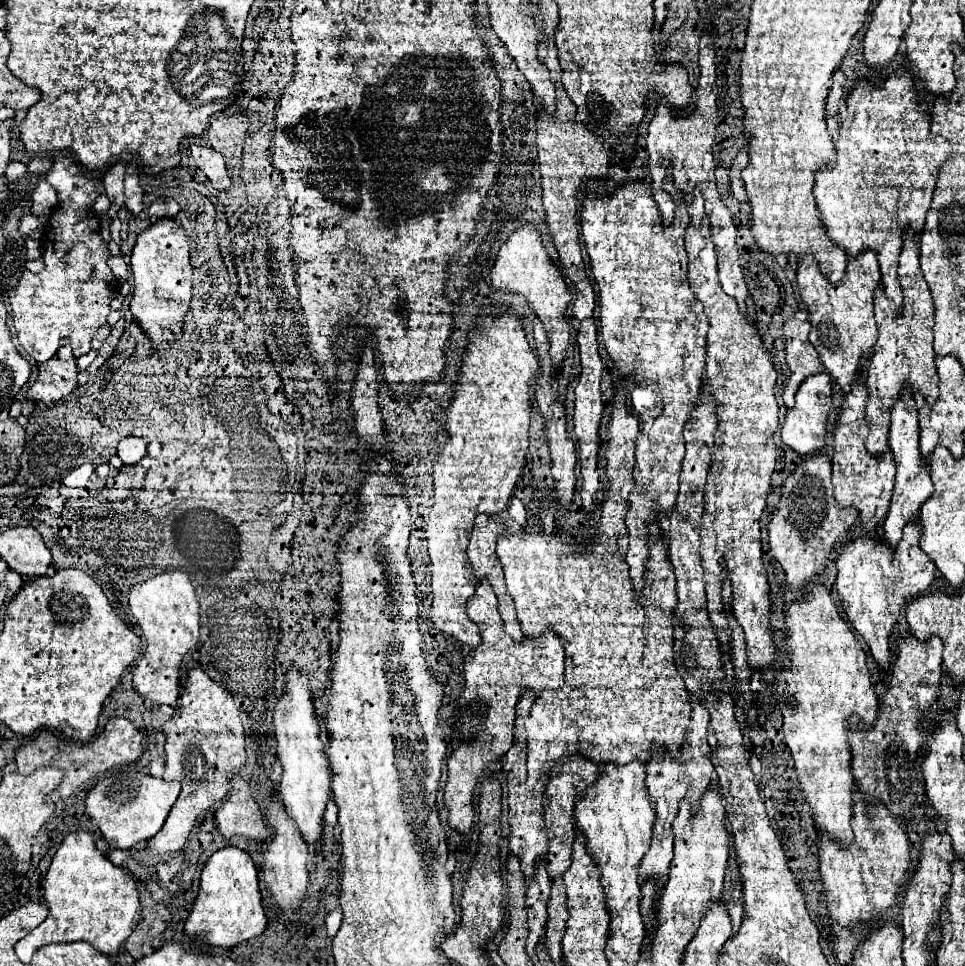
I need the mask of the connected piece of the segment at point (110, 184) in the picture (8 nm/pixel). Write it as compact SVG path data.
M119 161L103 177L103 185L111 201L111 209L109 209L111 217L117 217L117 211L123 205L123 175L125 175L125 163Z

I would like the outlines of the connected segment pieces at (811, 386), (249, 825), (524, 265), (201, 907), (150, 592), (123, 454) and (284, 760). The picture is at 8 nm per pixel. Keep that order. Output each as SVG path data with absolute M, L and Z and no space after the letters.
M827 373L811 375L807 381L801 383L797 391L797 403L793 409L787 411L785 423L781 429L781 439L785 445L789 445L799 455L813 455L825 445L825 425L827 425L827 413L831 409L831 377Z
M239 775L231 777L231 789L227 799L215 811L215 823L223 837L245 835L249 839L265 841L271 831L265 825L263 813L255 803L249 783Z
M533 225L517 227L511 233L511 237L501 245L501 249L497 253L497 261L491 269L490 278L495 289L517 287L517 293L525 295L527 303L533 307L533 311L545 325L550 343L551 359L555 363L555 367L561 367L563 359L565 359L565 347L569 345L569 325L565 321L565 311L571 301L571 289L565 283L559 267L551 261L547 249L543 247L541 231Z
M237 847L219 849L203 867L199 893L185 921L185 935L189 939L201 939L211 947L235 947L261 935L265 925L267 917L261 905L257 869L251 857Z
M169 571L137 583L129 591L129 607L147 639L145 653L133 669L133 687L149 701L175 707L179 699L179 665L189 651L185 645L197 645L199 641L199 603L191 577L183 571Z
M125 437L117 447L117 455L125 465L135 465L147 455L147 443L141 437Z
M291 665L287 669L287 683L285 683L285 693L279 697L275 709L273 709L273 733L277 740L277 757L283 765L283 777L281 777L281 785L279 785L279 793L281 799L285 803L285 809L289 811L289 815L295 819L295 823L299 825L299 831L303 835L303 839L307 843L317 843L321 837L321 817L327 805L327 799L331 795L331 771L327 769L327 757L323 753L325 745L319 739L319 723L317 723L317 715L315 715L315 707L311 701L311 693L309 693L309 685L307 679L301 675L301 669Z

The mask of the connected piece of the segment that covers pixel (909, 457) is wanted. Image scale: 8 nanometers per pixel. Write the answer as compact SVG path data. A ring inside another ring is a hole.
M907 383L903 385L899 401L891 407L889 447L895 455L897 477L895 477L895 489L893 489L893 499L891 499L891 505L889 505L889 513L883 521L883 531L885 531L885 539L895 549L897 543L901 541L903 527L919 511L919 505L923 505L923 501L927 501L927 497L931 495L931 489L933 489L927 459L919 451L919 413L917 413L917 405L913 401L913 391L909 389Z

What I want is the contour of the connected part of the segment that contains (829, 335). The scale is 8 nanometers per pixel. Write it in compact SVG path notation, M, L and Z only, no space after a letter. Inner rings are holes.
M863 251L857 257L849 257L845 277L837 285L833 285L821 273L817 261L811 255L799 257L797 283L801 299L809 309L809 323L813 325L809 341L815 345L827 373L843 391L851 389L853 379L861 371L865 357L871 357L871 349L877 341L877 325L873 319L873 293L879 285L879 279L879 263L873 251Z

